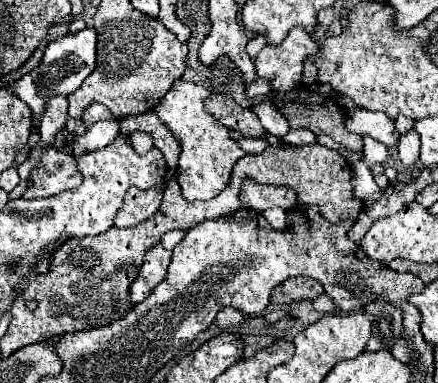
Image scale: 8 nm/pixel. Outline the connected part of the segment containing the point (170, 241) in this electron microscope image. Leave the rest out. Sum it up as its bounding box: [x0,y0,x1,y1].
[161,230,185,250]

